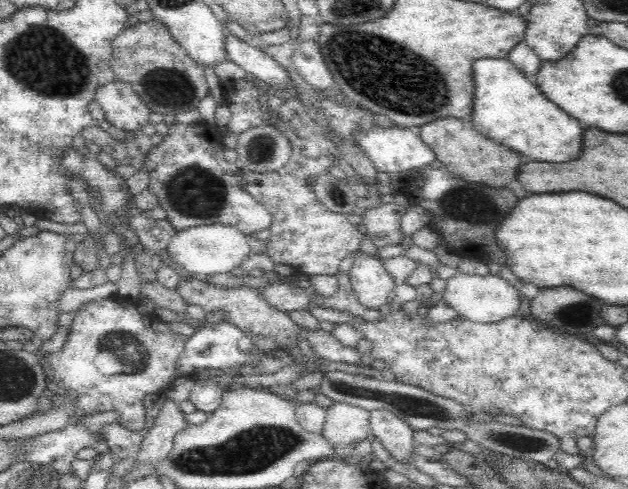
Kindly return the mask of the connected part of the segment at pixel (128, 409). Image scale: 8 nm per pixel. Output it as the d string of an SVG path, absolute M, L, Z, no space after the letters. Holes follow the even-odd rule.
M122 296L97 298L84 304L84 308L70 325L70 333L62 349L54 353L45 353L47 363L53 368L53 381L63 389L77 393L78 419L85 413L93 413L95 409L102 412L114 409L119 411L118 422L123 427L140 430L145 425L144 397L152 393L165 392L170 383L178 377L178 361L188 340L187 336L172 329L169 331L159 329L159 325L163 327L166 323L156 316L153 319L149 317L145 319L139 312L136 301ZM145 321L147 321L147 339L153 341L153 349L147 349L147 367L137 373L117 373L117 375L101 373L97 365L97 355L103 353L105 335L127 331L133 333L135 337L145 339L145 335L141 335L145 331Z

